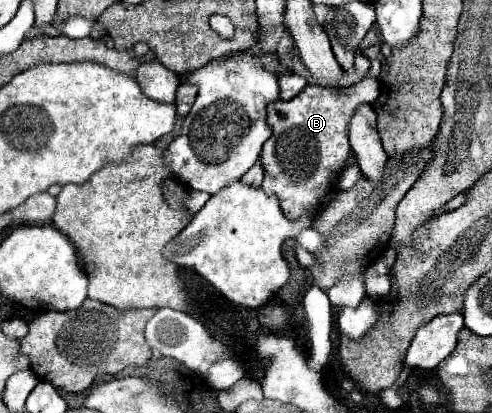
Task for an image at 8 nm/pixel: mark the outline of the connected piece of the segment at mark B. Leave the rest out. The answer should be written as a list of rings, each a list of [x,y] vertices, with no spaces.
[[[362,78],[350,86],[350,92],[334,92],[334,88],[306,86],[290,102],[278,100],[268,108],[268,124],[274,136],[264,144],[260,162],[266,168],[266,180],[262,188],[274,192],[282,204],[286,218],[296,220],[306,210],[316,214],[326,208],[330,196],[338,192],[338,178],[346,168],[346,156],[352,148],[348,142],[348,122],[354,108],[362,102],[374,102],[380,94],[380,82],[376,78]]]

